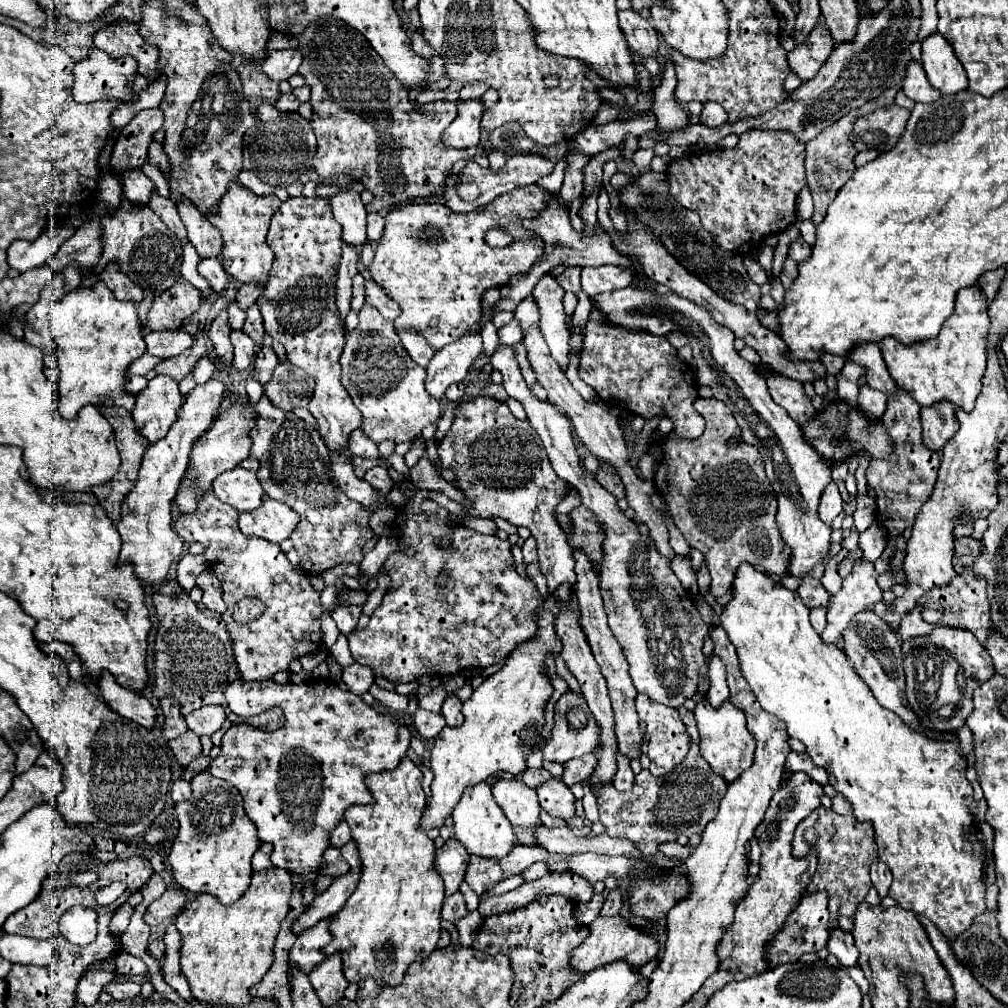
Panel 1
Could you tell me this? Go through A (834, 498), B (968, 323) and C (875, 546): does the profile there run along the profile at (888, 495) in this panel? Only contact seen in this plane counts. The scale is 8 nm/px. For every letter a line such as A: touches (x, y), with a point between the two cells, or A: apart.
A: apart
B: touches (909, 397)
C: touches (882, 527)

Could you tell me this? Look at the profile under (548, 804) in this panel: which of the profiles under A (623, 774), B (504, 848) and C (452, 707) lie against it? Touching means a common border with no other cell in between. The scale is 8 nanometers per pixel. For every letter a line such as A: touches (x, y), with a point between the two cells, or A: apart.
A: apart
B: apart
C: apart

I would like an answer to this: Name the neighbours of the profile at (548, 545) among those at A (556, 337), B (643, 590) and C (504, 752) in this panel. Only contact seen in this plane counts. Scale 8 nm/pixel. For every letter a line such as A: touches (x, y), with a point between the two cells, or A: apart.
A: apart
B: touches (546, 454)
C: touches (562, 586)

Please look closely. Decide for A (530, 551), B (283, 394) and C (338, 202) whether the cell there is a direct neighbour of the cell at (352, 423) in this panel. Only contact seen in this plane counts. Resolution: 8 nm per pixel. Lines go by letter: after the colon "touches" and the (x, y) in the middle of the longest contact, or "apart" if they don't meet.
A: apart
B: touches (306, 373)
C: touches (336, 221)

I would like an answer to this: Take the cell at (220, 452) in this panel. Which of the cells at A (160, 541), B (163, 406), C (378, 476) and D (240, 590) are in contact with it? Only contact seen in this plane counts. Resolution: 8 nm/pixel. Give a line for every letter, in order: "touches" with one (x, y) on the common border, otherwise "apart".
A: touches (190, 452)
B: apart
C: apart
D: touches (197, 503)

